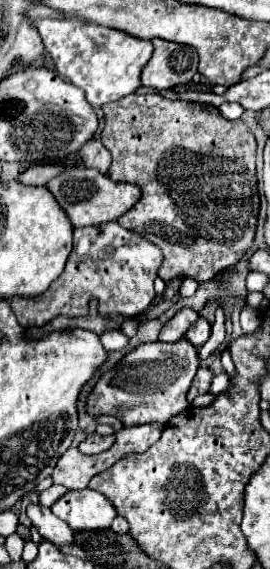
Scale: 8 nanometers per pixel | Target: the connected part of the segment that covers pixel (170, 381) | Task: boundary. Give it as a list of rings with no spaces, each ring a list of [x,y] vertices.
[[[184,338],[178,342],[146,342],[128,352],[114,368],[106,370],[86,398],[86,414],[116,416],[124,426],[142,426],[150,422],[166,424],[172,416],[190,404],[186,392],[198,370],[198,350]]]

